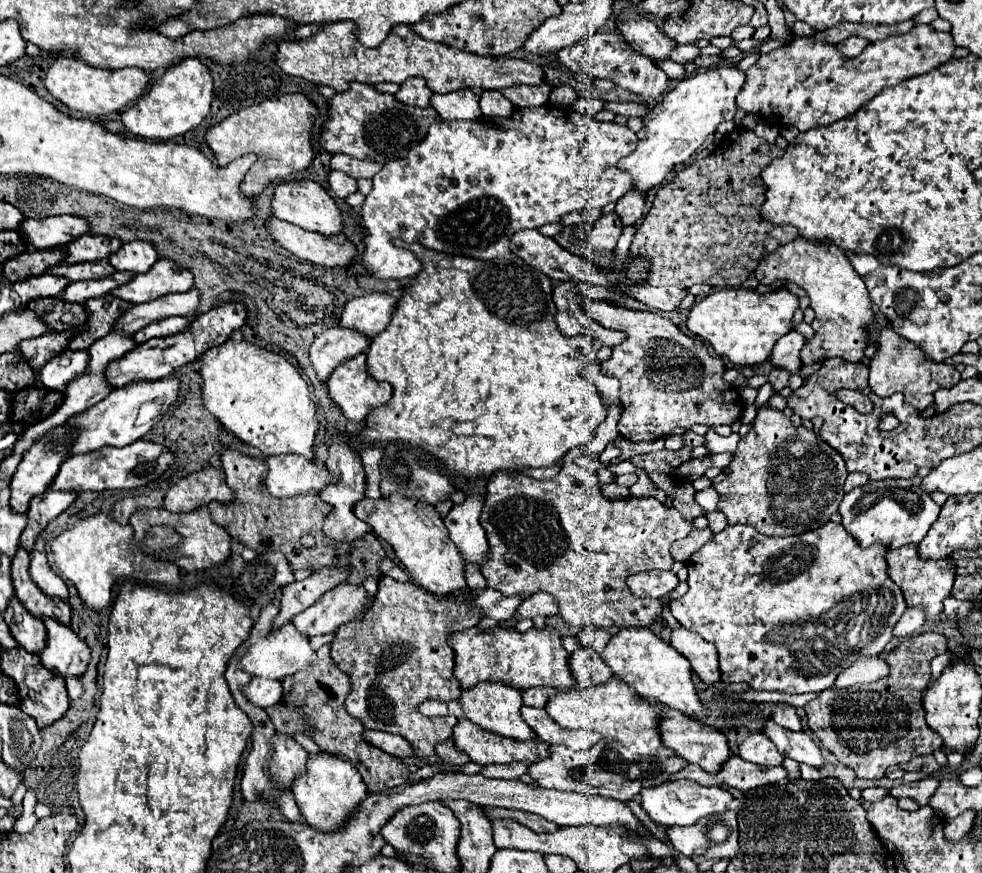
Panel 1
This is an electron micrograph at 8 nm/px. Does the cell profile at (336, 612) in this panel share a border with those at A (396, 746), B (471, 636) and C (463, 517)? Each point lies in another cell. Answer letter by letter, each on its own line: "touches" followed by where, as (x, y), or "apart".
A: apart
B: apart
C: apart

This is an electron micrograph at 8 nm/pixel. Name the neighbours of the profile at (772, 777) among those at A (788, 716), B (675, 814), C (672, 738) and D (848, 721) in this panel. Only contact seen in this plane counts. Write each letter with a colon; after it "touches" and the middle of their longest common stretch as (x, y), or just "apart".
A: apart
B: touches (698, 783)
C: touches (708, 771)
D: apart

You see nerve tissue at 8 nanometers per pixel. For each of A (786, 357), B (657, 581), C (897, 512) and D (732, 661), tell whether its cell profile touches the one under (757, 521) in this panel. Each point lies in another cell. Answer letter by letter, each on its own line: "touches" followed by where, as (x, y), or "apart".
A: apart
B: apart
C: touches (840, 501)
D: touches (774, 535)

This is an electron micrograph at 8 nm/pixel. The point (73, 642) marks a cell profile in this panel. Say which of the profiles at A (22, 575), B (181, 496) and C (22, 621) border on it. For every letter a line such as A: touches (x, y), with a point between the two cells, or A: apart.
A: touches (57, 621)
B: apart
C: touches (46, 635)

